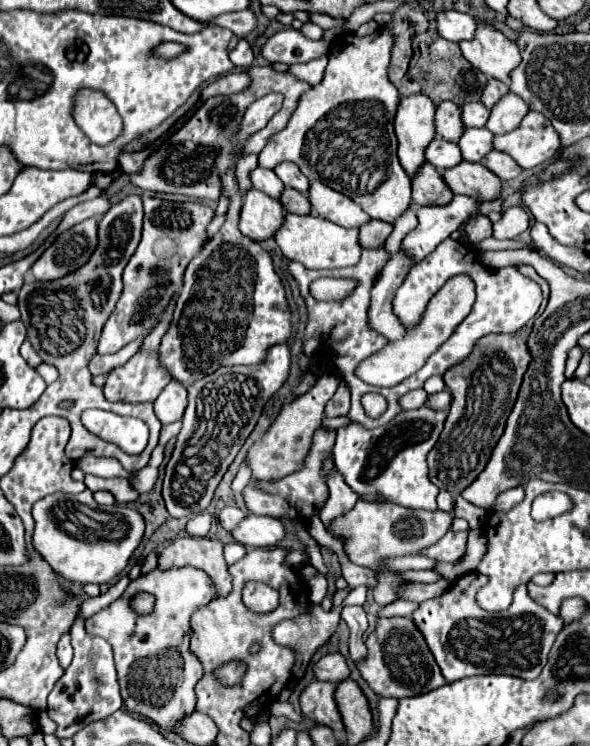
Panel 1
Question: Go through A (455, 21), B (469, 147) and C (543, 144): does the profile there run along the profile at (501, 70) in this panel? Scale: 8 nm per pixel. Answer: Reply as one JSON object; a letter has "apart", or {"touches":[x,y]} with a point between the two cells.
{"A":{"touches":[474,32]},"B":"apart","C":"apart"}

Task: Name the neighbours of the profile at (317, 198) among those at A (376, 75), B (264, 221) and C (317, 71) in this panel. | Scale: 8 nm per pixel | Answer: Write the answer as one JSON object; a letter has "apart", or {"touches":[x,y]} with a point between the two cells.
{"A":{"touches":[344,195]},"B":"apart","C":"apart"}

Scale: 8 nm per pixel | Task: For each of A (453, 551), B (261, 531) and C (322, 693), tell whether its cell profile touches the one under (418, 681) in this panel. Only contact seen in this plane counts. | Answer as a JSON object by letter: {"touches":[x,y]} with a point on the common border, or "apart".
{"A":"apart","B":"apart","C":"apart"}

